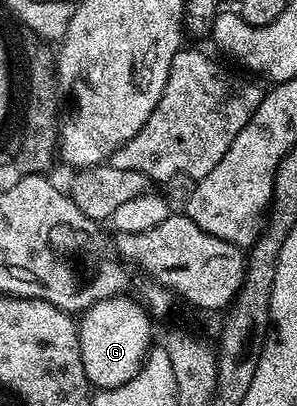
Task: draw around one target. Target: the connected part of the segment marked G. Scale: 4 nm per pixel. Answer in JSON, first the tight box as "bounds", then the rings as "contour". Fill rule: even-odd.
{"bounds":[77,294,152,389],"contour":[[[123,294],[96,302],[81,313],[77,321],[84,374],[95,389],[124,386],[142,369],[146,353],[152,347],[152,317],[137,299],[129,300],[128,297],[129,295]]]}

